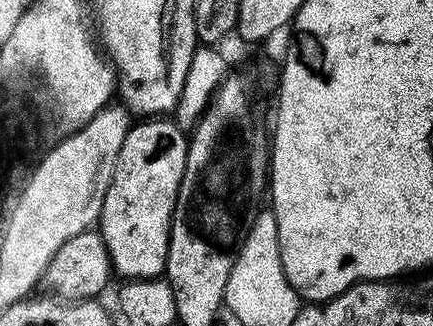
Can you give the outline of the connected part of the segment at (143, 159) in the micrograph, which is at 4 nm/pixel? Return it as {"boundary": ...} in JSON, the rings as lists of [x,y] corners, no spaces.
{"boundary":[[[143,119],[129,129],[124,146],[116,155],[115,170],[97,222],[116,278],[153,281],[164,276],[171,216],[185,175],[188,140],[188,134],[171,119]]]}

